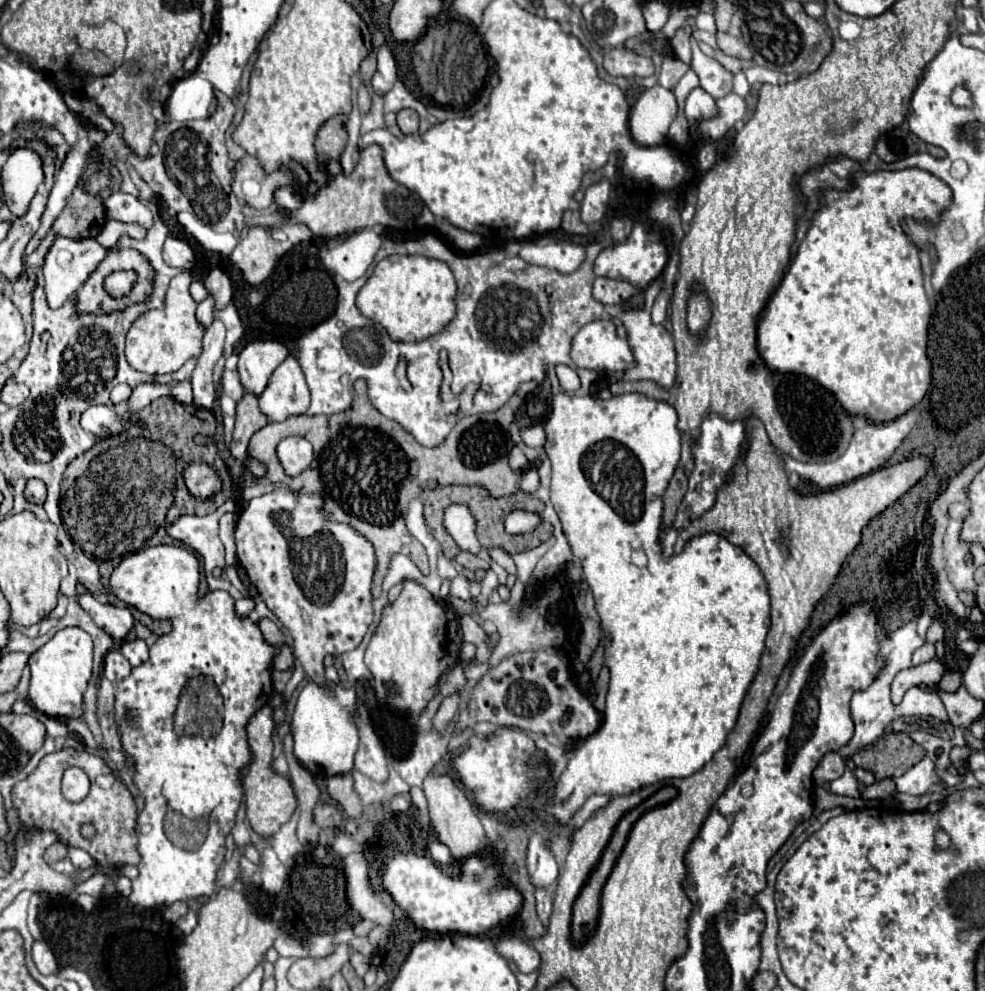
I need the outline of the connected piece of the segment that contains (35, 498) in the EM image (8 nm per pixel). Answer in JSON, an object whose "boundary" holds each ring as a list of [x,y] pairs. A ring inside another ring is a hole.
{"boundary":[[[29,480],[27,482],[27,488],[25,488],[25,498],[31,502],[31,504],[43,504],[45,502],[45,496],[47,496],[47,488],[41,480]]]}

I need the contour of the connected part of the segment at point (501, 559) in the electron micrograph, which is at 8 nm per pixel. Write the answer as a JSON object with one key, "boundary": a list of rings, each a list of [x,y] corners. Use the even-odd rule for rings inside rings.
{"boundary":[[[491,548],[489,554],[491,554],[491,558],[493,558],[497,564],[501,564],[501,566],[507,570],[507,584],[505,584],[505,586],[511,590],[513,584],[515,584],[515,578],[517,578],[517,576],[515,576],[515,564],[513,564],[511,556],[500,548]]]}

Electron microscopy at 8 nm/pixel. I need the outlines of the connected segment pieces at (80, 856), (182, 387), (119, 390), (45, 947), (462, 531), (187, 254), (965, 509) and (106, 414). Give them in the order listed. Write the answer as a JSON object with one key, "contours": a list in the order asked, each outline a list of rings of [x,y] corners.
{"contours":[[[[67,848],[67,850],[69,850],[69,860],[77,870],[87,870],[95,866],[95,860],[85,850],[79,850],[79,848]]],[[[179,382],[179,384],[175,384],[173,388],[171,388],[171,396],[179,402],[179,404],[185,404],[185,406],[189,406],[189,404],[193,404],[193,396],[191,396],[191,382]]],[[[117,384],[117,386],[111,390],[111,402],[113,402],[113,404],[119,404],[119,402],[123,402],[123,400],[129,400],[131,392],[133,392],[131,386],[127,386],[127,384]]],[[[35,940],[33,948],[31,948],[31,958],[41,974],[53,974],[58,970],[56,958],[51,951],[50,946],[43,940]]],[[[449,504],[444,511],[443,526],[457,542],[459,550],[479,554],[481,542],[477,538],[477,520],[465,504]]],[[[167,238],[163,246],[163,260],[173,268],[191,268],[195,254],[191,246],[177,238]]],[[[965,502],[951,504],[949,510],[947,510],[947,514],[949,514],[951,518],[955,518],[955,520],[965,520],[967,514],[969,514],[969,504],[965,504]]],[[[91,406],[81,416],[81,426],[97,438],[119,436],[127,430],[125,420],[115,412],[113,406]]]]}

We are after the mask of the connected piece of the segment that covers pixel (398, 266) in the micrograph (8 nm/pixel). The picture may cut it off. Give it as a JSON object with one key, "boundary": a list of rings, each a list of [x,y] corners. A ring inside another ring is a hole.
{"boundary":[[[423,256],[383,258],[357,294],[363,316],[381,324],[393,340],[419,342],[441,332],[455,316],[455,278],[445,262]]]}

